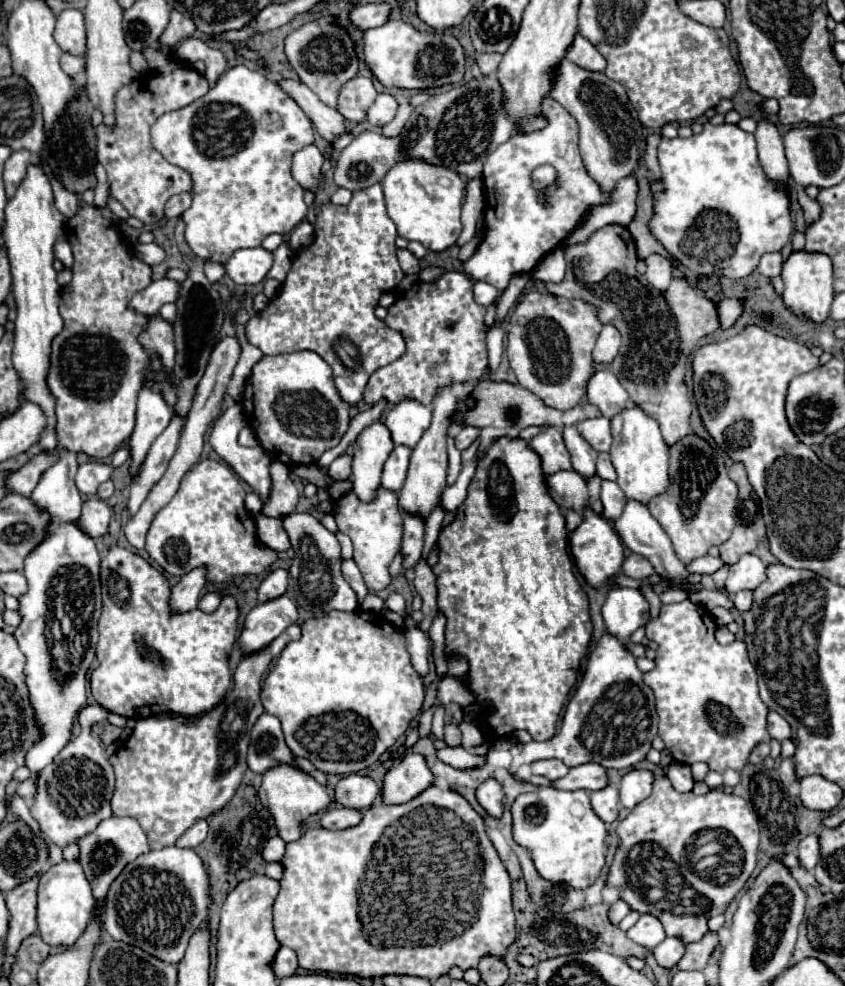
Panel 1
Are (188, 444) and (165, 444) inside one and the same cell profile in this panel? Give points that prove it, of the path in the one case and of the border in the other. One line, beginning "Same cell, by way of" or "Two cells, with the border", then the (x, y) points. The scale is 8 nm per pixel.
Two cells, with the border (132, 517), (139, 511), (155, 482), (158, 482), (163, 477), (165, 470), (167, 470), (167, 466), (177, 449), (186, 417)

